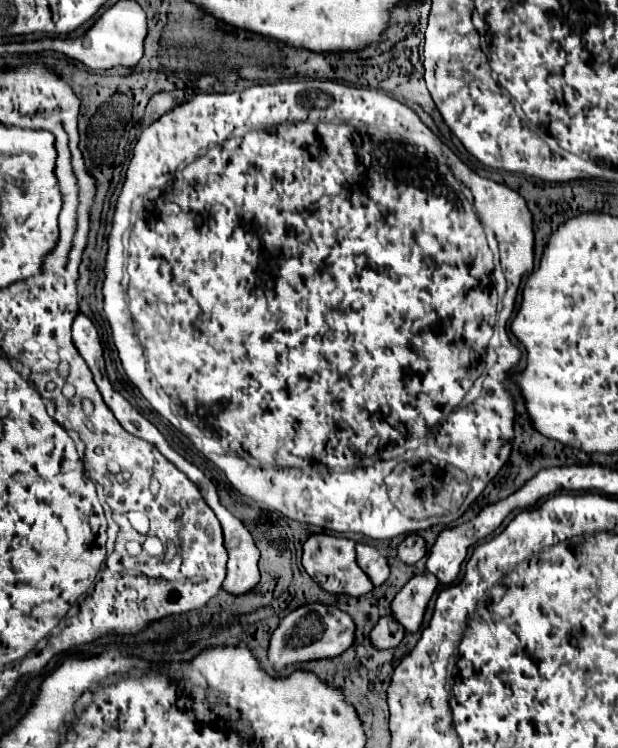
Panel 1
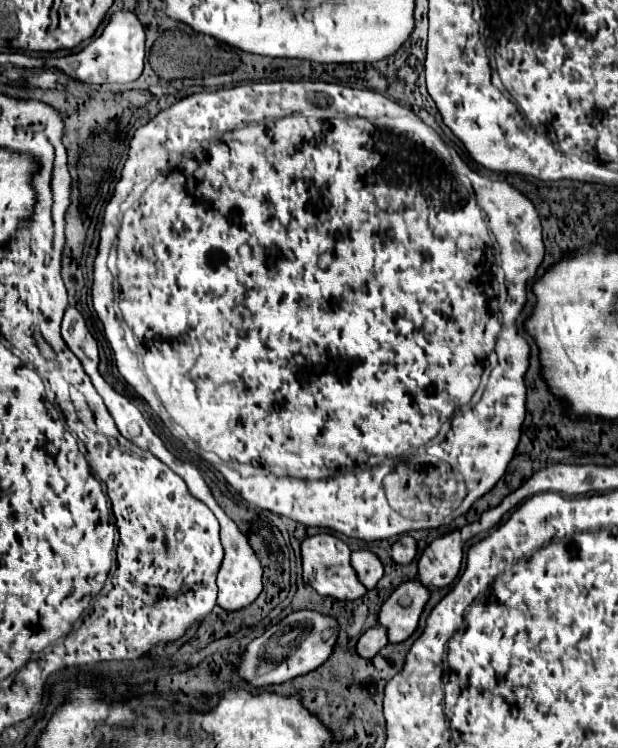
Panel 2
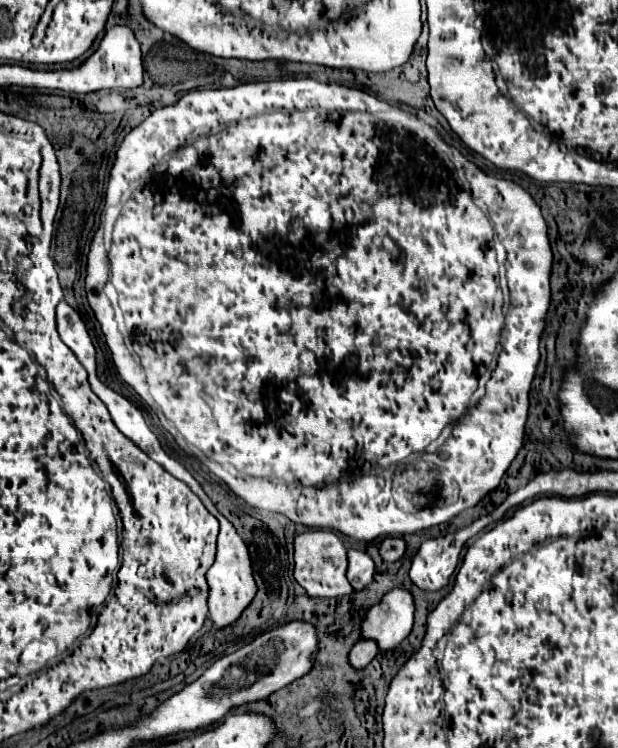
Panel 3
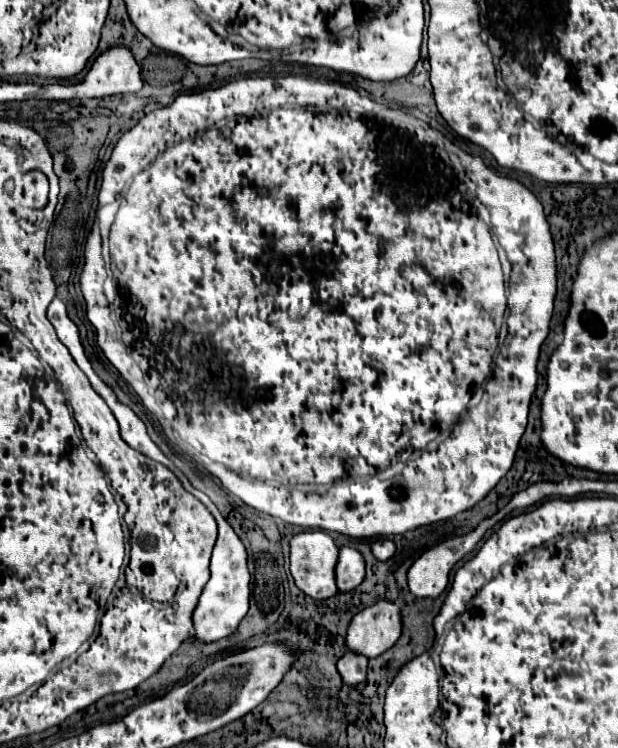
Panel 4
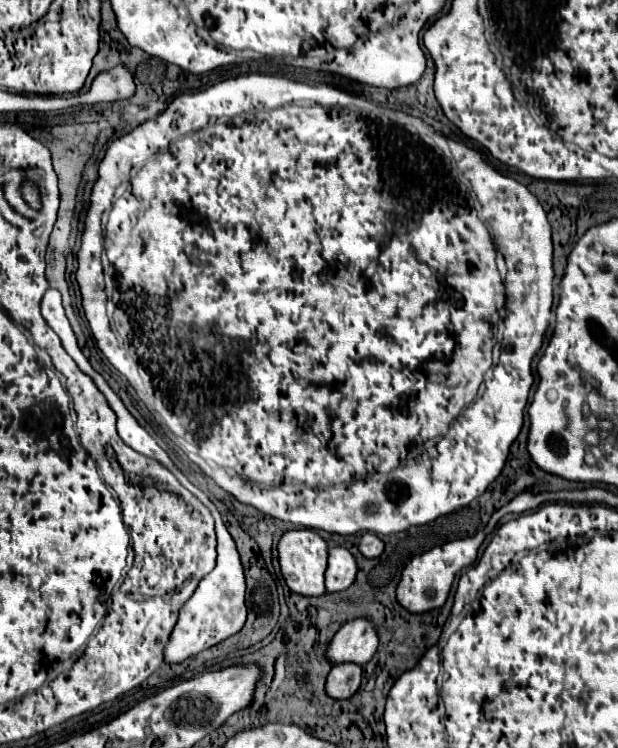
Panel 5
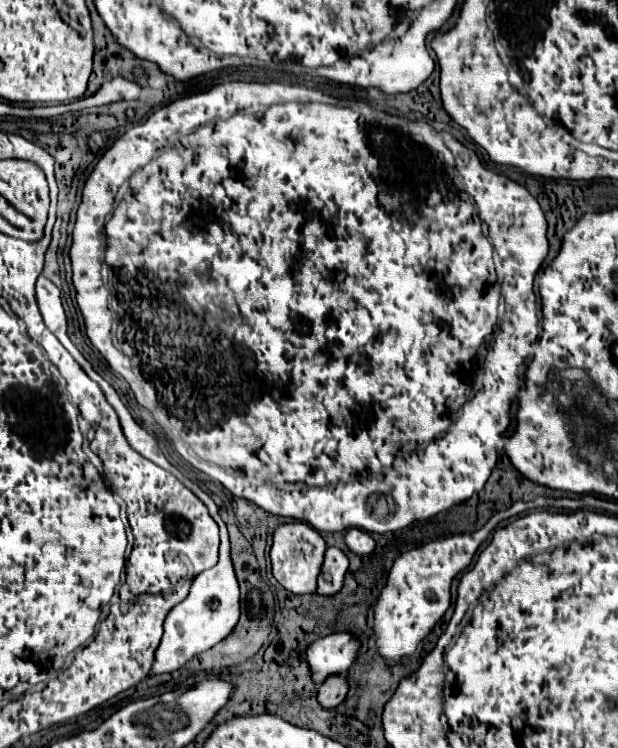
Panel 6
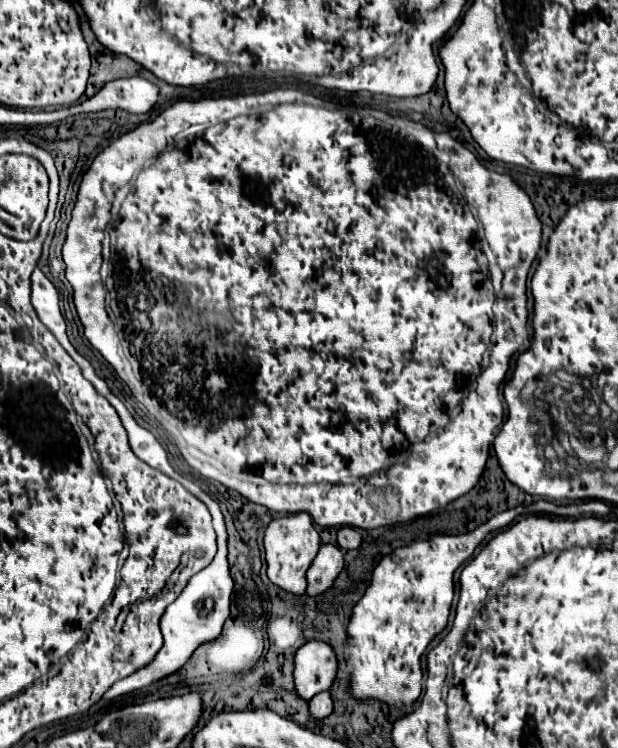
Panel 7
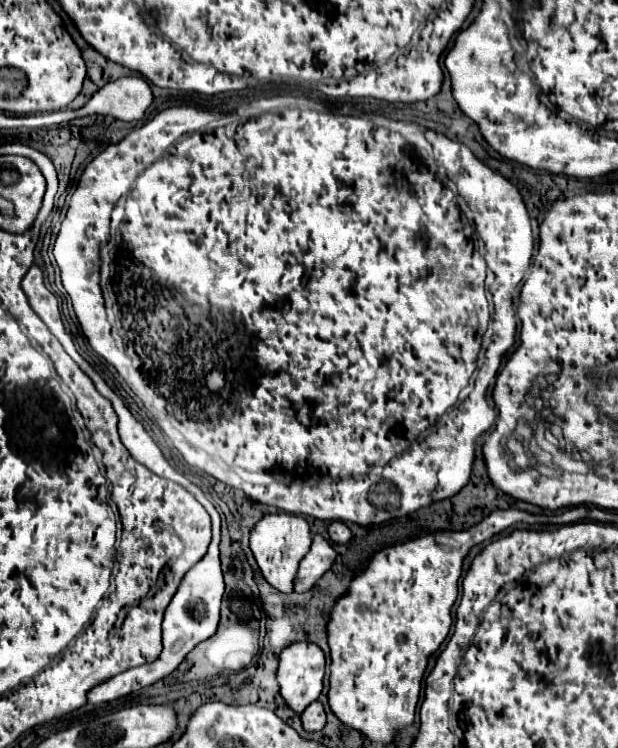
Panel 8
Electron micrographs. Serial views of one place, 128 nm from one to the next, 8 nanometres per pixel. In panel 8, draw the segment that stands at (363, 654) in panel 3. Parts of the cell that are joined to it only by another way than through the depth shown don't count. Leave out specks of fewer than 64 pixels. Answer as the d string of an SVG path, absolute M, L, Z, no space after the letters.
M320 700L312 702L302 712L302 724L304 724L304 730L308 730L308 732L316 732L316 730L324 728L324 724L326 724L326 712L324 712L324 706L322 706Z

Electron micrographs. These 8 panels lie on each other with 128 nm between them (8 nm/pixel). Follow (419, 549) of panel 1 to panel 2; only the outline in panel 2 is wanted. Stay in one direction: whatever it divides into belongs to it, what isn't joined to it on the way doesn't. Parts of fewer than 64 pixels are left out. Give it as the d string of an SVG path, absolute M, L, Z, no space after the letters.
M402 536L394 546L392 546L392 558L398 564L410 564L416 556L416 540L412 536Z

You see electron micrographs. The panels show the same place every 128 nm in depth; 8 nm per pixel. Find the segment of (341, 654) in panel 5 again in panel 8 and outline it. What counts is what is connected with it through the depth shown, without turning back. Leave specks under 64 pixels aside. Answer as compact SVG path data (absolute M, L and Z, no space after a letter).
M294 642L282 650L278 666L278 684L280 694L294 712L302 714L310 702L320 698L324 690L324 674L326 674L326 656L314 642Z

